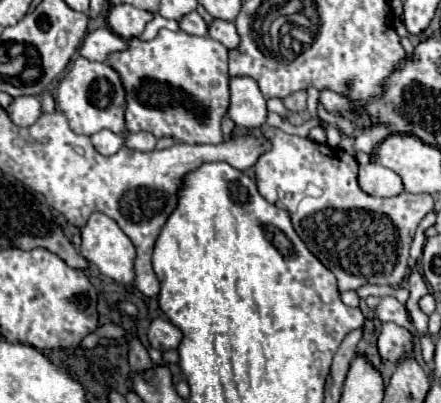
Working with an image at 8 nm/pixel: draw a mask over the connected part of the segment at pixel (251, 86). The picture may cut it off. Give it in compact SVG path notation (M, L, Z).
M231 77L229 93L231 93L231 103L227 115L239 127L253 129L265 123L267 107L265 107L265 97L257 89L257 81L253 81L251 77Z

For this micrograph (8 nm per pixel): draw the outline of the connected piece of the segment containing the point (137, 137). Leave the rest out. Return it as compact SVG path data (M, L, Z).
M131 133L125 141L125 145L129 149L137 149L137 151L151 151L155 149L155 137L153 133Z

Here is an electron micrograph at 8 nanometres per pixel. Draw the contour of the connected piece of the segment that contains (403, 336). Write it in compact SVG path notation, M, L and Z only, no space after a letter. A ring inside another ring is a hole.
M385 323L379 335L379 353L387 361L401 361L401 357L411 355L413 335L395 323Z

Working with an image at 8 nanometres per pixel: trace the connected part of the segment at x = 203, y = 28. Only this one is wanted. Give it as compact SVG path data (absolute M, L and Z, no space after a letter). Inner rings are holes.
M191 11L185 17L181 17L179 27L191 35L207 35L207 23L199 17L197 11Z

